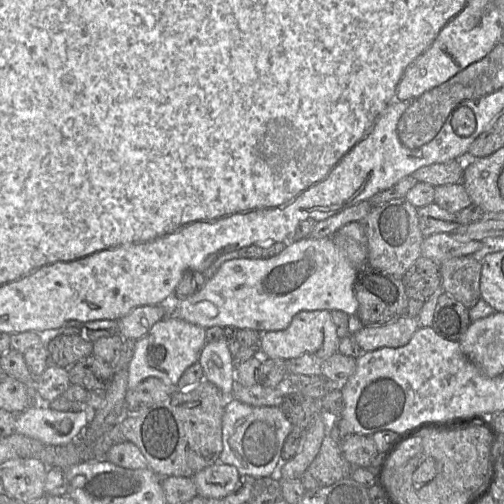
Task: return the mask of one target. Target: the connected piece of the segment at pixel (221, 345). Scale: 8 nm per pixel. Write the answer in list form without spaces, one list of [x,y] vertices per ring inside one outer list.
[[[225,338],[206,343],[198,363],[203,368],[205,381],[216,385],[225,396],[232,395],[235,367]]]

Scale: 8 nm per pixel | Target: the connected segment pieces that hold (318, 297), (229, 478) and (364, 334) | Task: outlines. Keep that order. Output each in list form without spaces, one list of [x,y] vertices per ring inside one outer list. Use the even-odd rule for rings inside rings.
[[[305,237],[292,240],[285,243],[280,253],[269,258],[235,258],[224,262],[196,294],[164,304],[166,316],[185,320],[204,329],[231,326],[239,330],[267,332],[286,329],[293,317],[301,311],[340,310],[349,316],[356,315],[358,302],[354,283],[358,271],[332,238]]]
[[[216,463],[201,470],[192,478],[198,496],[225,499],[236,487],[240,476],[235,466]]]
[[[400,317],[394,322],[383,326],[363,326],[359,331],[350,335],[353,336],[362,352],[368,352],[384,347],[402,347],[410,341],[418,328],[417,317]]]

